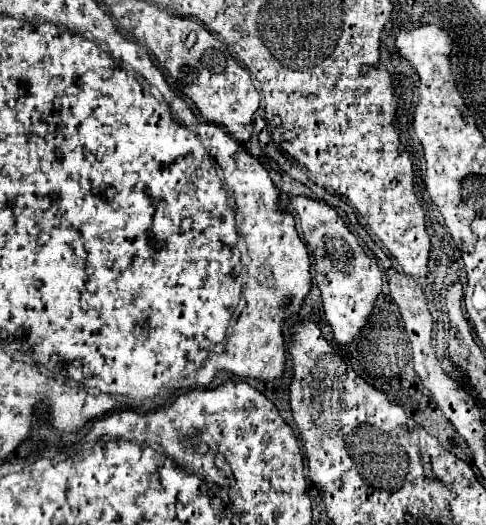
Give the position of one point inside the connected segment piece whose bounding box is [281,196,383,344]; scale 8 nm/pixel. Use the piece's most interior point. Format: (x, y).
(349, 280)

